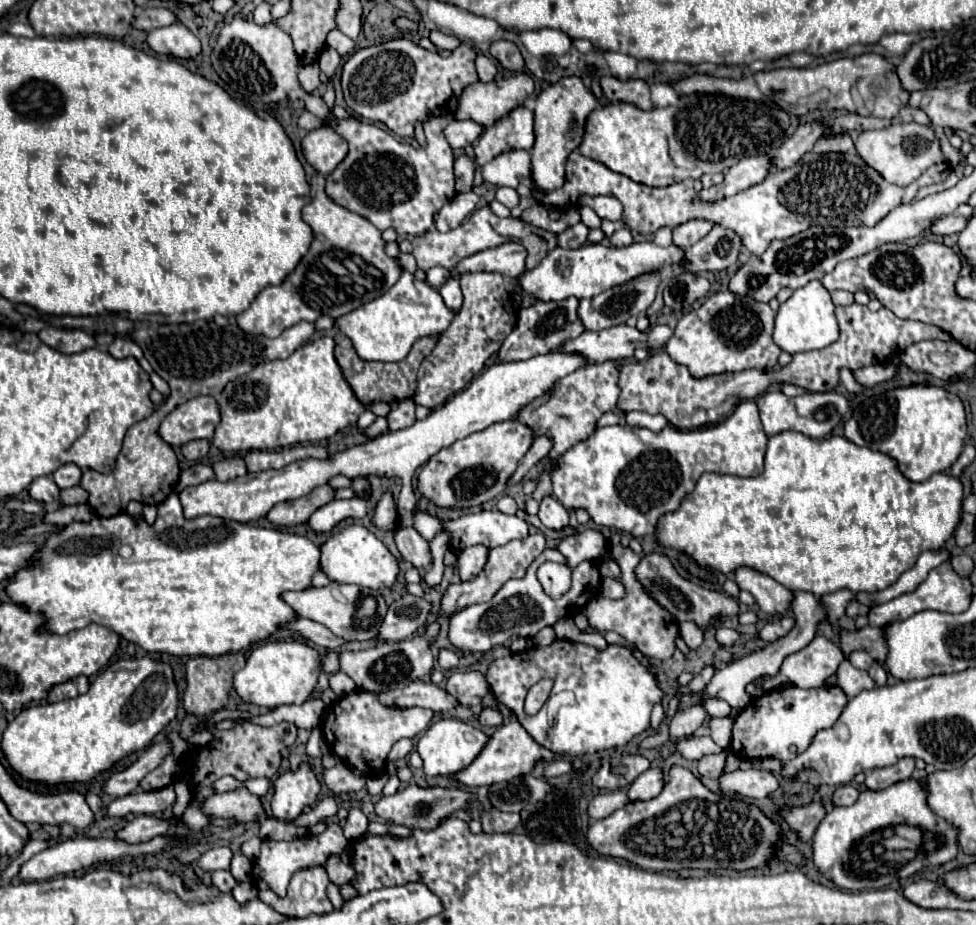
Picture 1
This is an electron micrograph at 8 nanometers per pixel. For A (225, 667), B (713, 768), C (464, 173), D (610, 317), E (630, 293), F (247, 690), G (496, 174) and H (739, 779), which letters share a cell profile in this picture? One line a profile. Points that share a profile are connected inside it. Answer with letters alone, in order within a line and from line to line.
A
B
C
D E
F
G
H

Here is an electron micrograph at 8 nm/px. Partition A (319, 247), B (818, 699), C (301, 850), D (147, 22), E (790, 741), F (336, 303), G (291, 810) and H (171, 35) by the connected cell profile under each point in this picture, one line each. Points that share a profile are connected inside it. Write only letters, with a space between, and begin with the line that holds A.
A F
B E
C
D
G
H

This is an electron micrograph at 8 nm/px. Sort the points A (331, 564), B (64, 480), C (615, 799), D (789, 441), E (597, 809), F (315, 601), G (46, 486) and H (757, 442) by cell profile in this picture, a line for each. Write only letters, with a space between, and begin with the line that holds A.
A
B
C E
D
F
G
H

